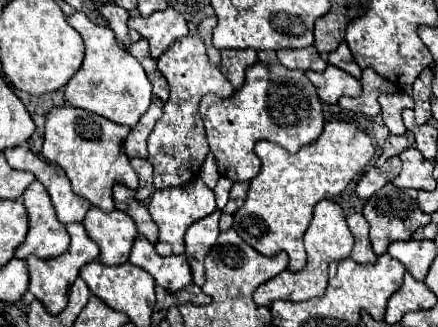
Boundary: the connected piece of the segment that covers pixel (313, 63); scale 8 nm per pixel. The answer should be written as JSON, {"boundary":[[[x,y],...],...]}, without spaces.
{"boundary":[[[314,46],[308,48],[286,48],[278,50],[278,62],[286,68],[300,68],[300,70],[324,70],[328,64],[320,58]]]}

